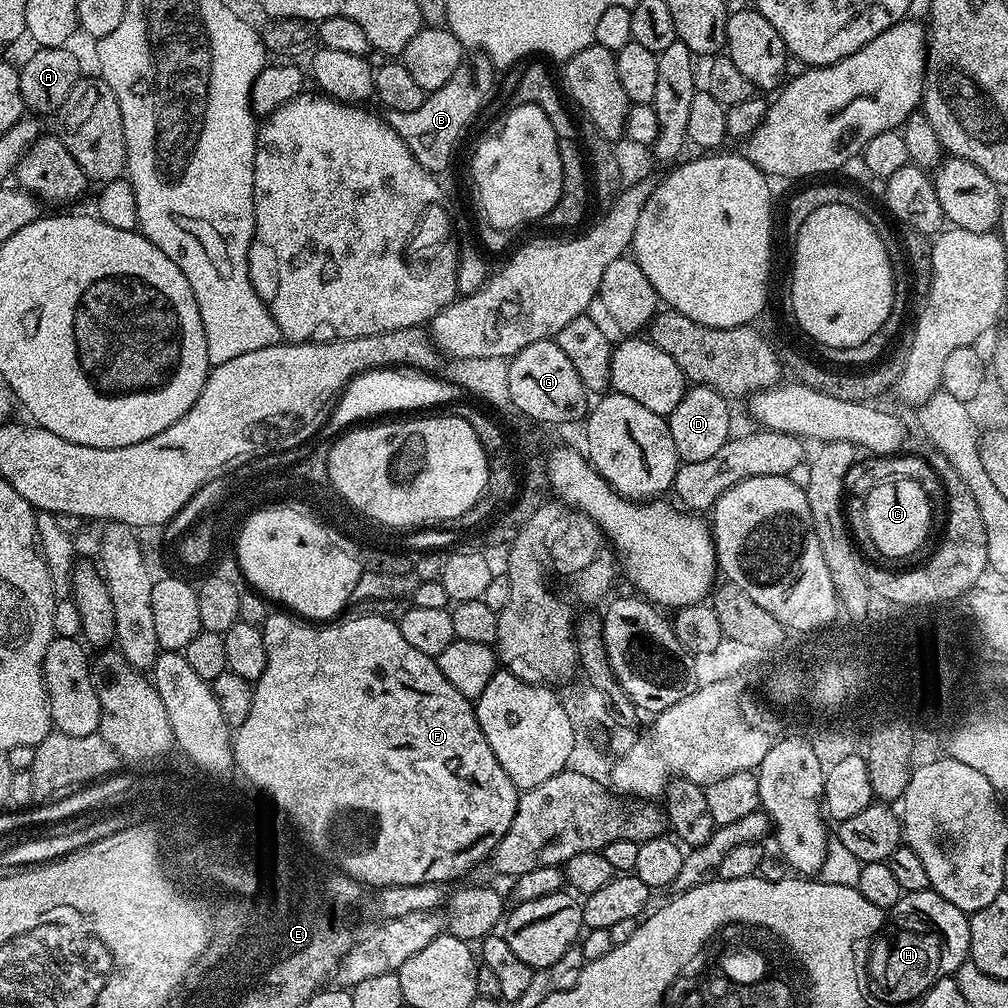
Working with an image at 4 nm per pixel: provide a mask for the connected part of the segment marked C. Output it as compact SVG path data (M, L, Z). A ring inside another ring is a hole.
M889 478L867 489L864 500L864 524L872 544L884 556L900 560L912 556L928 540L932 528L930 497L914 478Z

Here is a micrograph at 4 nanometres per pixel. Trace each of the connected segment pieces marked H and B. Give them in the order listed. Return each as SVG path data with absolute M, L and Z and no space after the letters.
M891 911L887 913L882 931L866 952L866 988L877 1001L885 1000L888 1004L904 1004L907 1000L915 1002L938 981L955 975L952 968L948 968L948 975L944 968L940 968L940 944L932 940L932 932L904 928L904 924L900 924L900 916Z
M476 50L465 55L464 61L454 70L450 82L438 90L427 93L418 110L409 112L388 112L388 124L406 142L416 161L433 174L441 174L452 164L456 143L468 132L468 127L476 120L476 115L488 104L492 91L496 88L497 65L489 56Z

